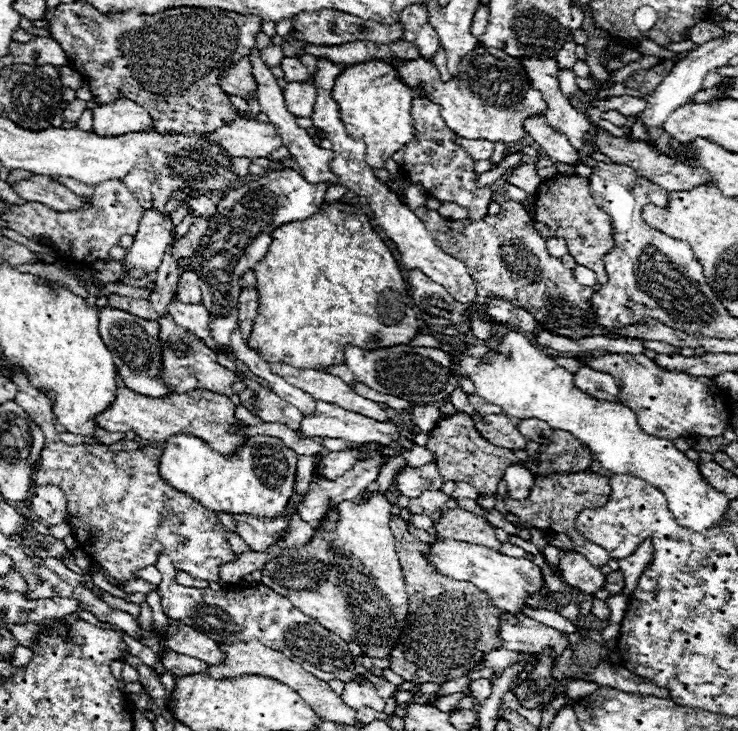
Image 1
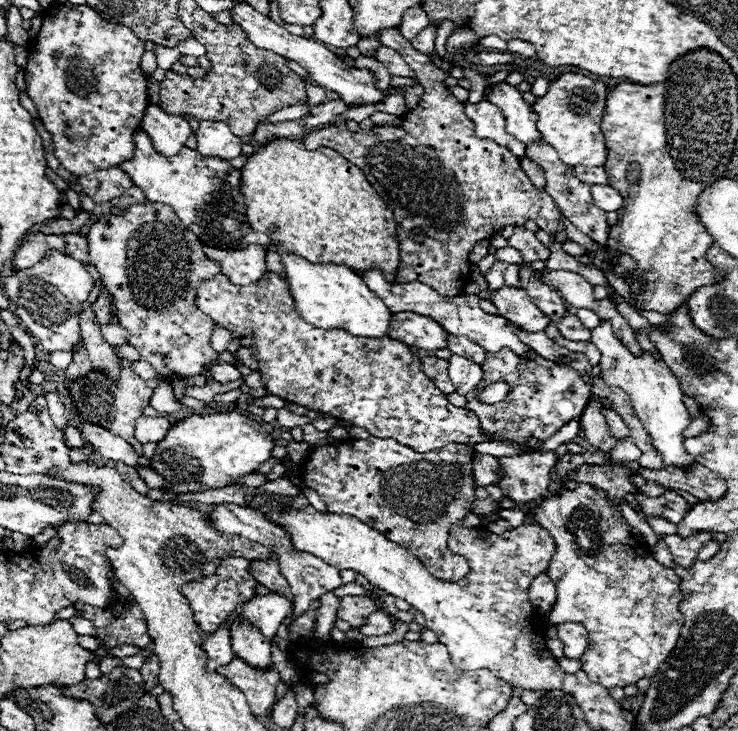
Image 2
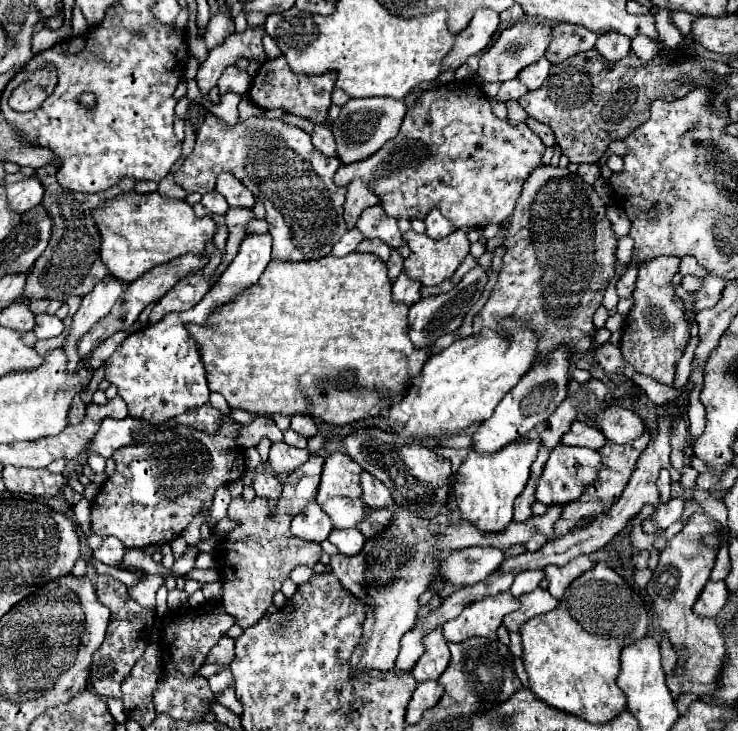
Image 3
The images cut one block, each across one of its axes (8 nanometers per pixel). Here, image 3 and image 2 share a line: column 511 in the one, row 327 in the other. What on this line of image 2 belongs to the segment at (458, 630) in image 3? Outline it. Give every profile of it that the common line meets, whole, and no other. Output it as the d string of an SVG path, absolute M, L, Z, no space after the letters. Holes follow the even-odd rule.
M602 320L598 324L598 332L592 332L590 342L596 344L596 348L602 354L600 364L598 364L600 376L604 378L606 384L618 386L630 396L630 404L632 404L636 416L640 418L640 422L648 430L648 434L652 438L652 446L662 454L664 462L668 466L692 464L694 458L688 456L688 452L684 450L684 436L682 436L682 432L690 426L688 410L682 402L684 394L680 390L680 382L666 368L666 364L662 360L656 360L652 356L652 352L648 352L648 350L642 350L640 356L634 356L622 344L622 340L616 338L616 334L612 332L612 324L608 324L608 320Z

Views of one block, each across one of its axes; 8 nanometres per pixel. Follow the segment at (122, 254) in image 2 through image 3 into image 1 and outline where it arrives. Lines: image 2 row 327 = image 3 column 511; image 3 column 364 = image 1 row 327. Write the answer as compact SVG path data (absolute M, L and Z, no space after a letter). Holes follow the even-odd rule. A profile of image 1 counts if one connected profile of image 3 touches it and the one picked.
M164 314L160 320L160 342L162 342L162 356L164 356L164 384L172 388L172 392L188 392L192 388L218 392L222 396L232 396L244 390L246 386L236 378L236 374L216 362L216 352L204 344L196 334L180 328L172 316Z

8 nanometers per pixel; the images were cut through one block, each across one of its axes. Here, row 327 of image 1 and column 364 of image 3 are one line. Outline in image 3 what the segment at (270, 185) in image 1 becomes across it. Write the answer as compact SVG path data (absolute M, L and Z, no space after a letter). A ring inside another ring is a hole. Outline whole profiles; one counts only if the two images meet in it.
M380 204L366 208L366 212L362 212L356 228L364 234L364 238L380 238L392 248L400 248L404 244L402 234L396 226L396 220L392 216L388 216Z

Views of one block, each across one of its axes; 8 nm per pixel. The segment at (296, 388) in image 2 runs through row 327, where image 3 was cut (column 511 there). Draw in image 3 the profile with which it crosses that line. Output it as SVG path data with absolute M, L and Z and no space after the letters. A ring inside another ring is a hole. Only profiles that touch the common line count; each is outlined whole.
M540 164L526 178L510 224L500 228L500 234L504 236L500 244L500 248L504 250L500 276L490 292L488 302L474 316L474 332L480 332L480 328L484 326L498 324L502 316L522 316L522 320L534 324L534 328L542 332L542 352L538 360L542 360L542 356L546 356L544 352L550 352L550 348L556 348L558 344L574 344L574 352L590 350L590 336L594 332L592 316L602 304L602 292L608 278L614 274L614 254L618 244L610 230L604 202L600 200L592 184L586 184L568 168Z

